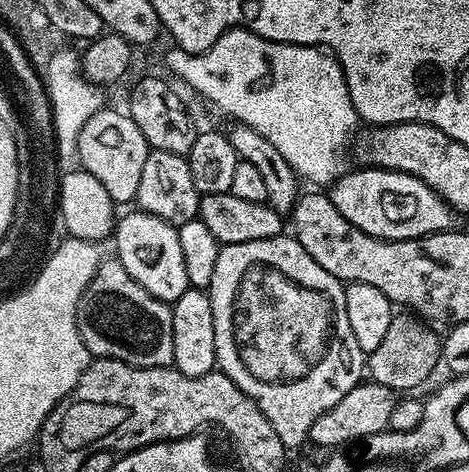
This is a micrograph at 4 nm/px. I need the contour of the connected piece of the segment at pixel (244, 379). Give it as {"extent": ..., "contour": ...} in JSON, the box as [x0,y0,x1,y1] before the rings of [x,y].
{"extent":[206,235,366,450],"contour":[[[281,235],[223,246],[215,264],[213,281],[206,292],[213,312],[217,370],[254,399],[282,440],[285,450],[306,445],[310,427],[319,415],[324,415],[347,392],[361,384],[366,373],[366,354],[358,347],[354,331],[350,331],[344,285],[330,275],[330,271],[318,267],[295,237]]]}

